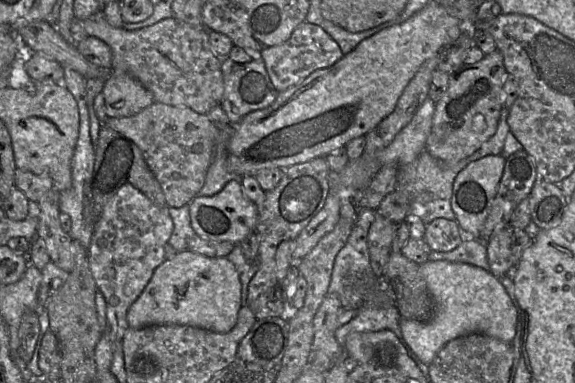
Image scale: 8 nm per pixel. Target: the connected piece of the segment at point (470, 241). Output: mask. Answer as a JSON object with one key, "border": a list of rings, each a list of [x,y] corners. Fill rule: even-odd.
{"border":[[[465,235],[461,243],[451,251],[439,252],[431,250],[428,261],[466,263],[490,272],[485,242],[480,239],[471,238],[468,235]]]}

